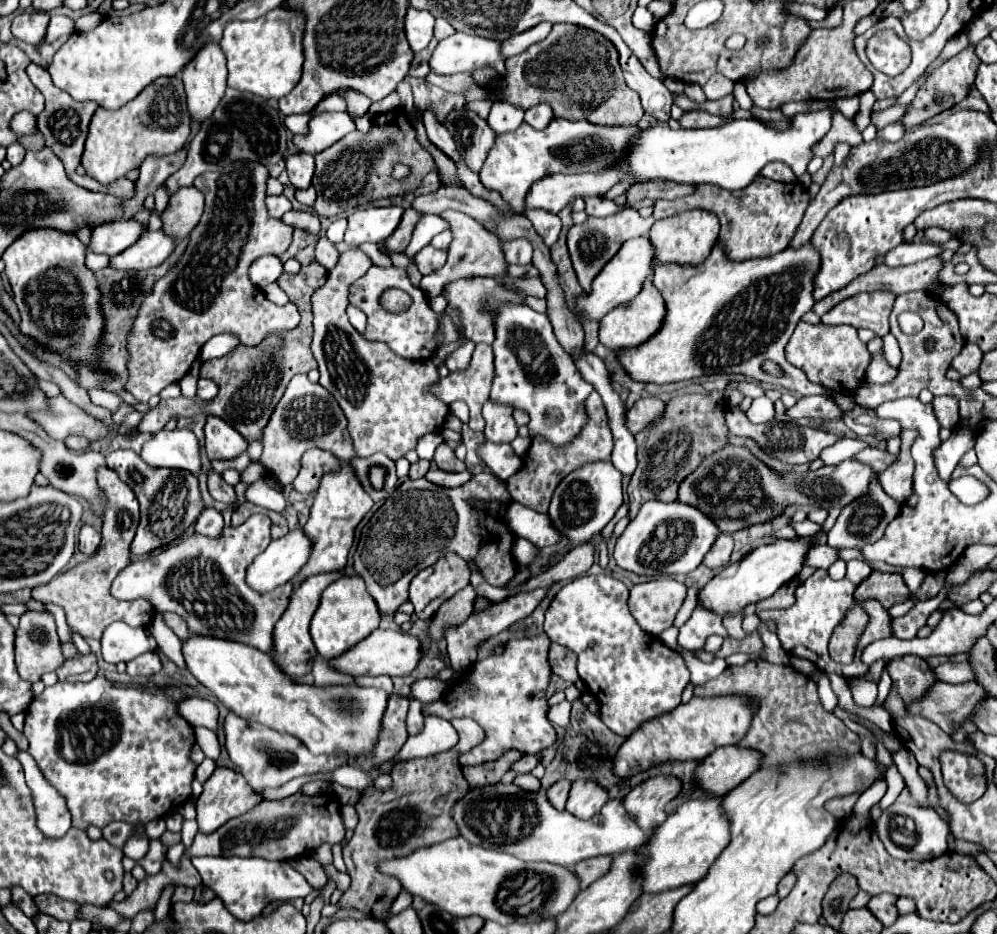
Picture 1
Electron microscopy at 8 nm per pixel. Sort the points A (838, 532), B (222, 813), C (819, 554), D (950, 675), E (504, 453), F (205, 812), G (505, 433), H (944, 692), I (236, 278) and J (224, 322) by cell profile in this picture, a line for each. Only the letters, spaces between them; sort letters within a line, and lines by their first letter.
A
B F
C
D
E
G
H
I J

